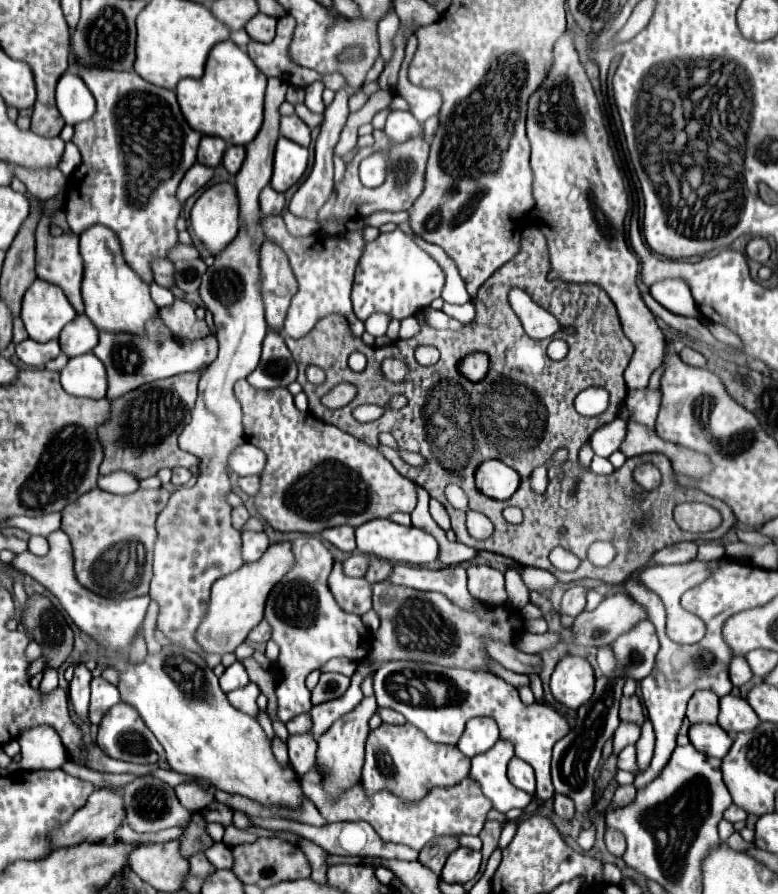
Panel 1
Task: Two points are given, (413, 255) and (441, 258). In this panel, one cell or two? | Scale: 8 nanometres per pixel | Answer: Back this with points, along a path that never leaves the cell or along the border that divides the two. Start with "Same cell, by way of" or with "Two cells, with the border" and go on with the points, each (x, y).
Two cells, with the border (397, 229), (401, 229), (407, 236), (410, 236), (417, 243), (417, 246), (428, 252), (443, 269), (445, 285), (443, 286), (441, 297)

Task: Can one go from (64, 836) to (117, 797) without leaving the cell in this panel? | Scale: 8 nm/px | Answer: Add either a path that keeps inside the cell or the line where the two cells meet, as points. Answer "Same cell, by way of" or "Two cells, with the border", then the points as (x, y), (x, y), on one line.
Same cell, by way of (86, 815)

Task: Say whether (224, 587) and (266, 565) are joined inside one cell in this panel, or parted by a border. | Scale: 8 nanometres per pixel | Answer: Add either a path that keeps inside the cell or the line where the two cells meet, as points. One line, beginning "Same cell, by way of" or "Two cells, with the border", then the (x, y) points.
Same cell, by way of (248, 580)

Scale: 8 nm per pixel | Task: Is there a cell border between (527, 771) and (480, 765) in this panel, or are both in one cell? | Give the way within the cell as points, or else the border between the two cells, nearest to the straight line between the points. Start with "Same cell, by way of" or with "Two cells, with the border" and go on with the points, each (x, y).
Two cells, with the border (515, 757), (509, 762), (507, 776), (513, 786), (533, 796)

